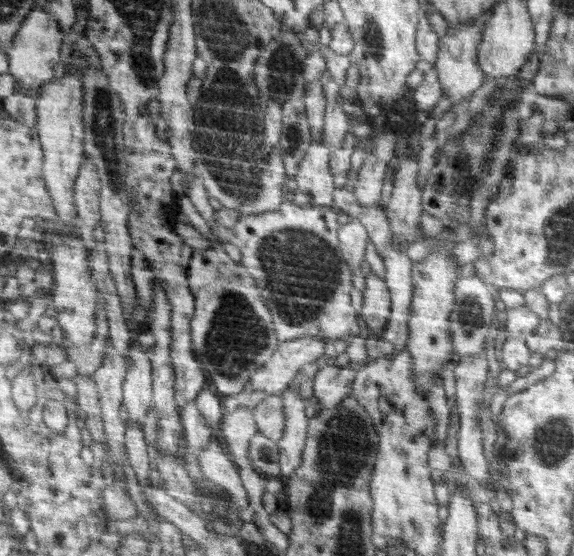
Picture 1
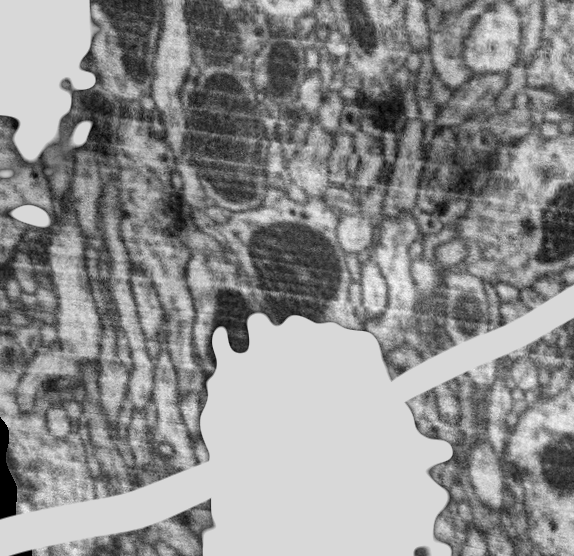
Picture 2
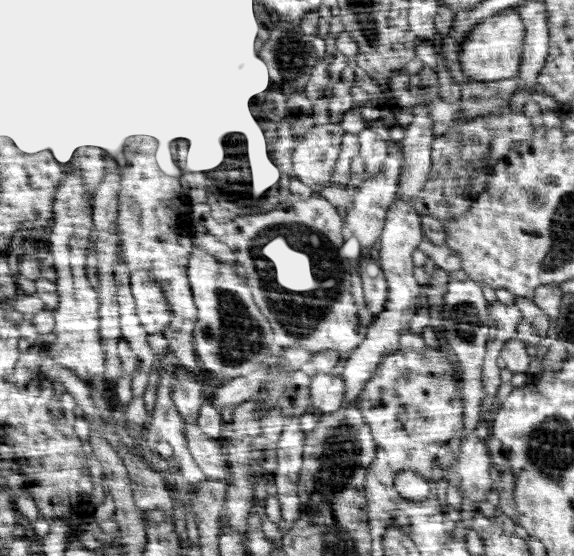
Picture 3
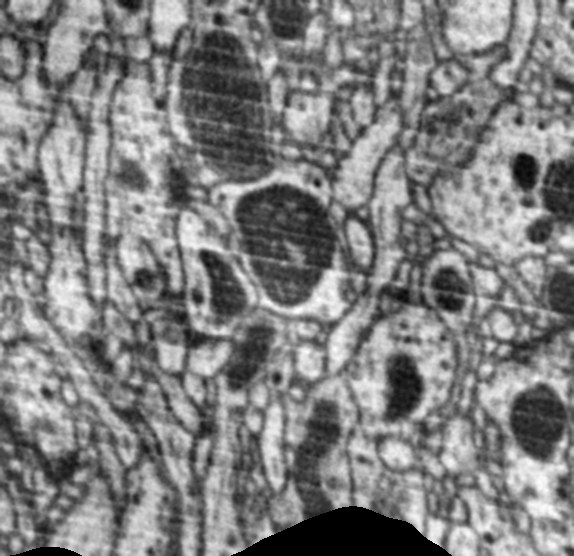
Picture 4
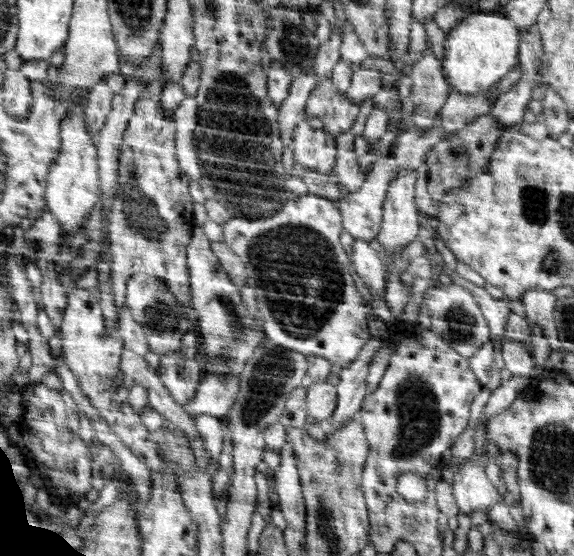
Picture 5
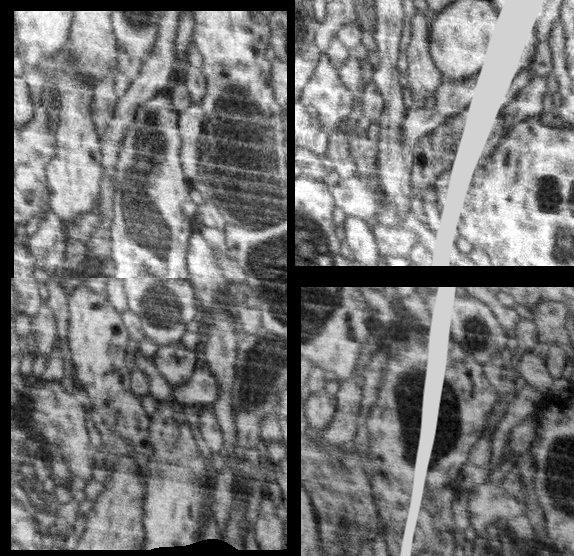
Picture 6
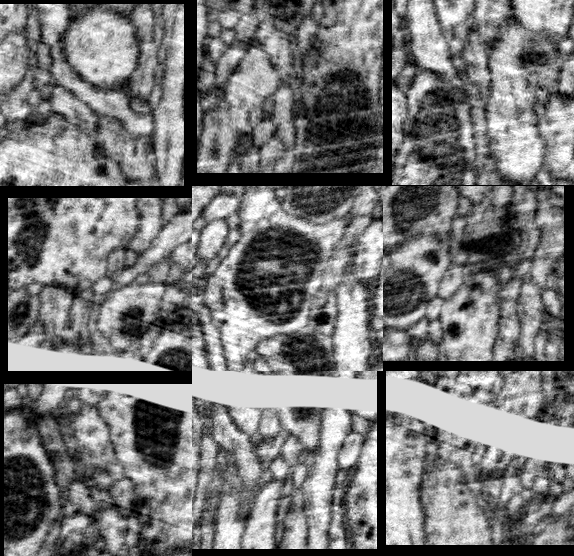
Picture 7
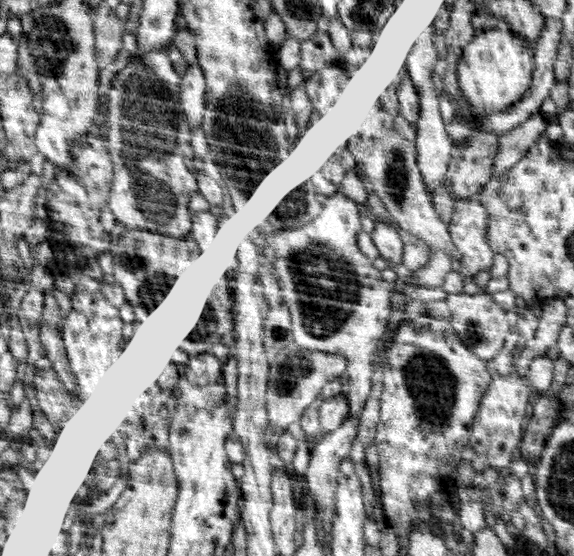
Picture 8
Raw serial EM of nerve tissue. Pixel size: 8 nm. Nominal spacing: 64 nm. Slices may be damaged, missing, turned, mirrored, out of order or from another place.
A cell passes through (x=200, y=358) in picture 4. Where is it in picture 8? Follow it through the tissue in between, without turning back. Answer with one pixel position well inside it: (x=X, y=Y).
(x=212, y=396)

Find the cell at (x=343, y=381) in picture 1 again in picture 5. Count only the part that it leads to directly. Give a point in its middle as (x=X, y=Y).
(x=322, y=400)

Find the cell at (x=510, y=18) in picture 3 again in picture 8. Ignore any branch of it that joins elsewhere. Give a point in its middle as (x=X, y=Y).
(x=496, y=70)

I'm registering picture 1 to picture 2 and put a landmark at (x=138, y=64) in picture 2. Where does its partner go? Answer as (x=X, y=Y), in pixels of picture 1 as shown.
(x=145, y=60)

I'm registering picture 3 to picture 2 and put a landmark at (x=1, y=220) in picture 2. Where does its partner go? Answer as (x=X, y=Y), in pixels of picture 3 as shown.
(x=3, y=209)

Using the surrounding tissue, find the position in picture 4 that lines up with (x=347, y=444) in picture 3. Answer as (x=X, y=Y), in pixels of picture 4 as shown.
(x=332, y=409)

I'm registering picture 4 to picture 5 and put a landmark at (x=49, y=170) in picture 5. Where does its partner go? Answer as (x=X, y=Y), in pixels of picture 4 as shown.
(x=39, y=130)

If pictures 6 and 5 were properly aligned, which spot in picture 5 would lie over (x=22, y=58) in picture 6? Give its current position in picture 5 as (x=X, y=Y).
(x=22, y=51)

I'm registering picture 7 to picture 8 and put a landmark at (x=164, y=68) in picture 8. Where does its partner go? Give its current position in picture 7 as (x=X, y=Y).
(x=418, y=81)

